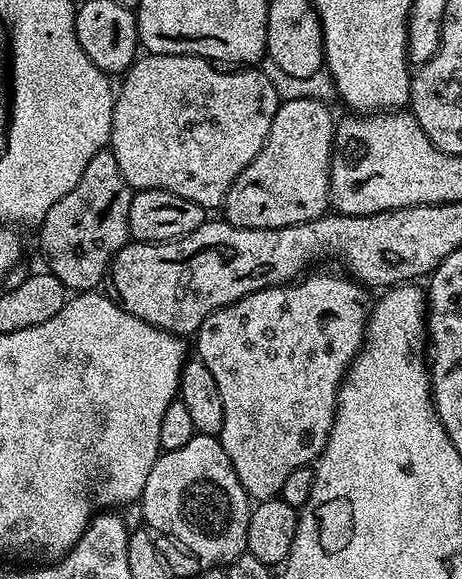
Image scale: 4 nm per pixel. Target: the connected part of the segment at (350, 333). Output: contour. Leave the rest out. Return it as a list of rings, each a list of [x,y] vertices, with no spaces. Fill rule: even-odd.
[[[315,272],[294,282],[272,284],[219,308],[201,322],[197,356],[217,378],[225,406],[225,422],[217,439],[252,501],[276,499],[285,478],[293,470],[318,461],[331,436],[339,390],[357,355],[355,308],[351,305],[353,280],[344,275]]]

